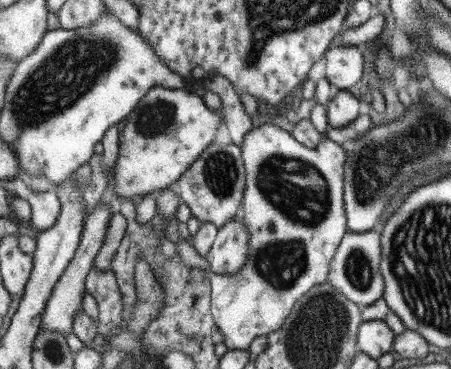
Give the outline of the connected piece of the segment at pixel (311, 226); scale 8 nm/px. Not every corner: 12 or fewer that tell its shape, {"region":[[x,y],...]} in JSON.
{"region":[[255,123],[239,150],[247,257],[210,273],[247,351],[327,281],[347,152]]}

